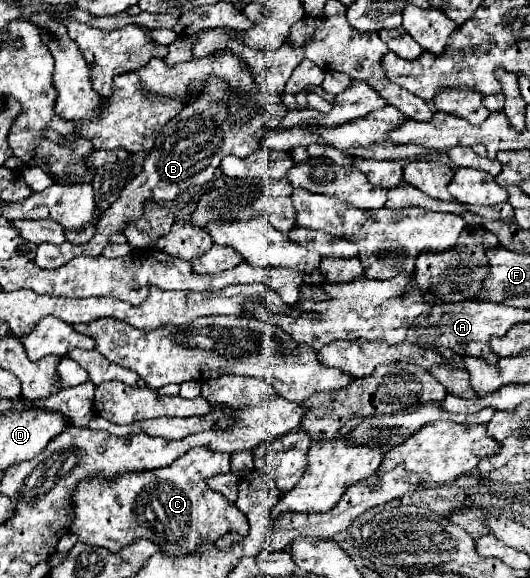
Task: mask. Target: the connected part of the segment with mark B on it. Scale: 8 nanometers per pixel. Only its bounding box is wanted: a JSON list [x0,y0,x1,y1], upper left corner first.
[34,81,278,269]

